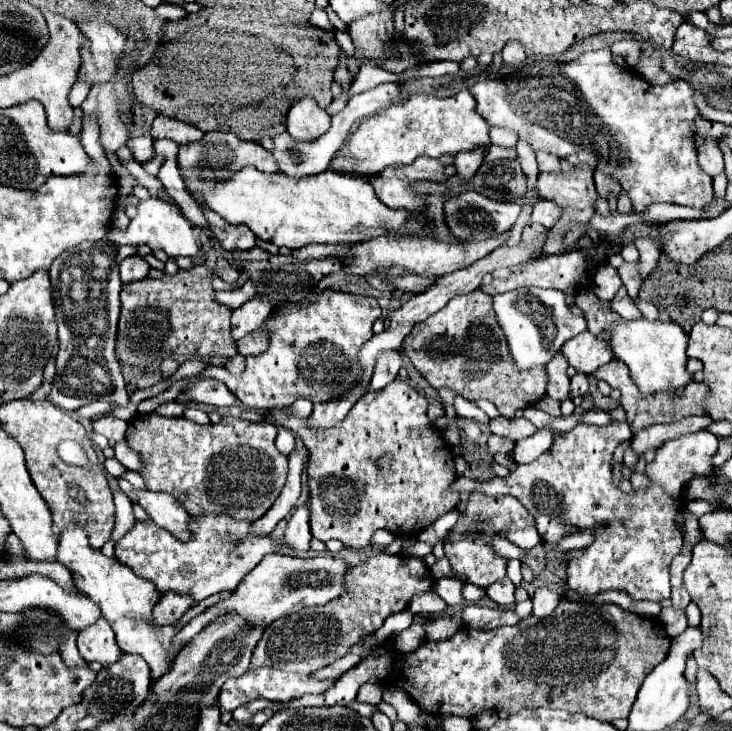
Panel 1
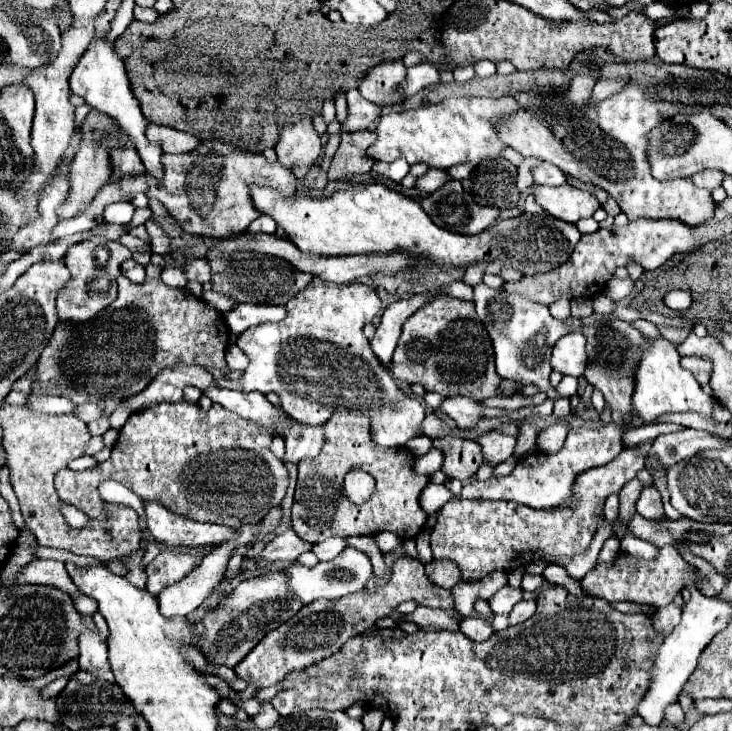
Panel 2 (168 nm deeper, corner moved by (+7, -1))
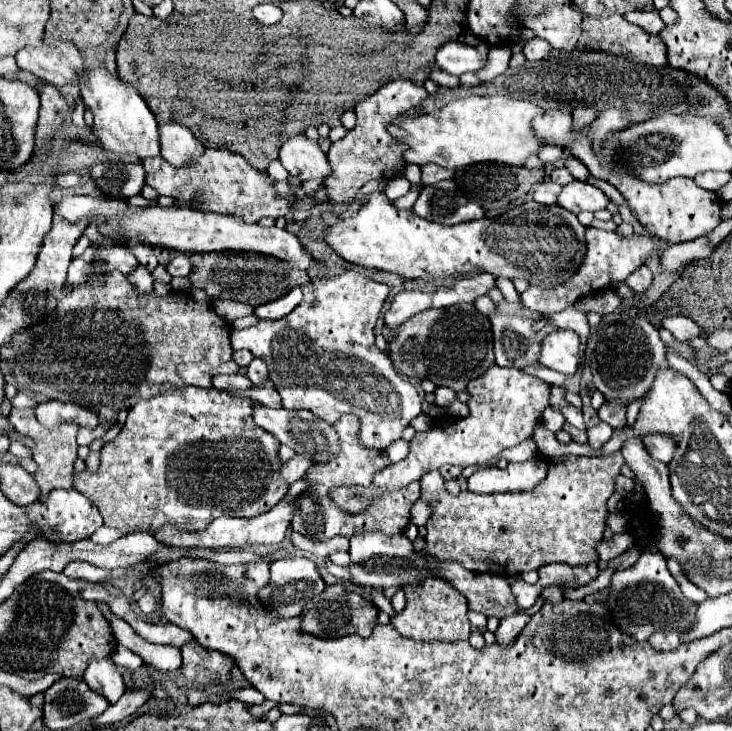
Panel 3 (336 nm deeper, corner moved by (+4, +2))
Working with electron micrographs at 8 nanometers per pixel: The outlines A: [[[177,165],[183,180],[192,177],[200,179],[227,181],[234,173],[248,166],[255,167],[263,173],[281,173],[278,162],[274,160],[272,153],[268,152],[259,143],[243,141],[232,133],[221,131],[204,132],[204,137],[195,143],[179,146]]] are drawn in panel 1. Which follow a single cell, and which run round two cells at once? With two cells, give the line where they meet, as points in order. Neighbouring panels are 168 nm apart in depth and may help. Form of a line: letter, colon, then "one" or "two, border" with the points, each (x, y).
A: one

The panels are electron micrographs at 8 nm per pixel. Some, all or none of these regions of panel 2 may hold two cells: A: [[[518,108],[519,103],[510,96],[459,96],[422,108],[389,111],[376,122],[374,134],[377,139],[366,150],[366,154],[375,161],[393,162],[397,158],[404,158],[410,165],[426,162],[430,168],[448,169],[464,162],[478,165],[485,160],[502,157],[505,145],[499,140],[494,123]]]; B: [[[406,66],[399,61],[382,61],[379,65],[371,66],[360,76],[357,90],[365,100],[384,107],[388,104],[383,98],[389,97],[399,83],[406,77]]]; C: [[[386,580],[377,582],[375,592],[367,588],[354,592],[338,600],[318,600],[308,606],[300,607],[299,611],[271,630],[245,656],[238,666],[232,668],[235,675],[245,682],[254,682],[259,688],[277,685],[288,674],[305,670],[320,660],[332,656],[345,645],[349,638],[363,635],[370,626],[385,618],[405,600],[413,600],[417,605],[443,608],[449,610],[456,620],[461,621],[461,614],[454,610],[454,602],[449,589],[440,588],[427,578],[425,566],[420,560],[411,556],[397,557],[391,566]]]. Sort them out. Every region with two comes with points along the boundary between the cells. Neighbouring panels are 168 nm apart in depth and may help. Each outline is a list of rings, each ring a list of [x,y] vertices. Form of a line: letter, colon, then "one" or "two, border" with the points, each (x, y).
A: one
B: one
C: one

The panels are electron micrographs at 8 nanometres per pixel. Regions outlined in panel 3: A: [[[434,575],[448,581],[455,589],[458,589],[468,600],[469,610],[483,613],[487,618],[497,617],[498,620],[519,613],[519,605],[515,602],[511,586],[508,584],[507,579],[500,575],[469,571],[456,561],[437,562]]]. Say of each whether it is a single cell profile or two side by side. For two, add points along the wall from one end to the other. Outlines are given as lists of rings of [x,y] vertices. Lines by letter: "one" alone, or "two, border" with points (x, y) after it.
A: one

